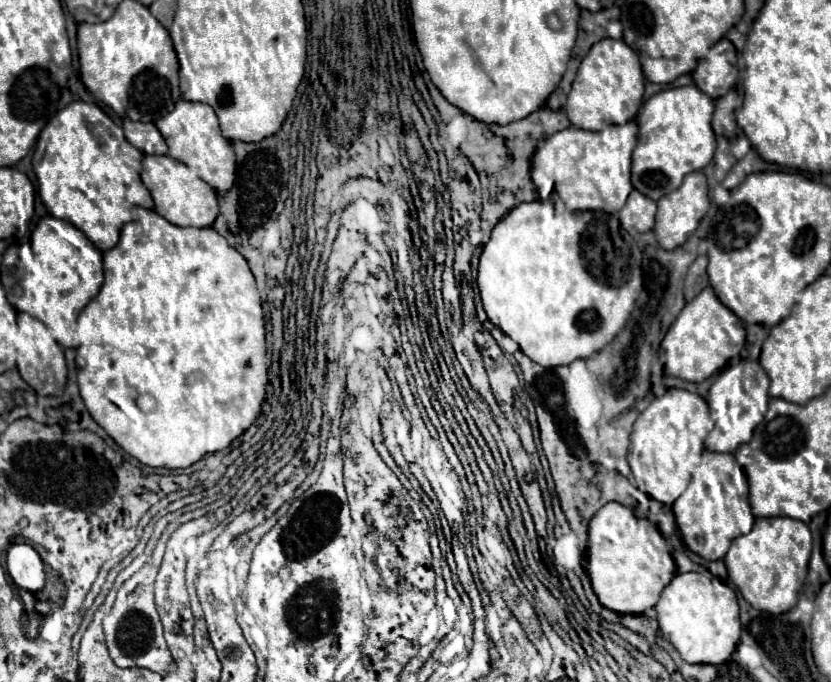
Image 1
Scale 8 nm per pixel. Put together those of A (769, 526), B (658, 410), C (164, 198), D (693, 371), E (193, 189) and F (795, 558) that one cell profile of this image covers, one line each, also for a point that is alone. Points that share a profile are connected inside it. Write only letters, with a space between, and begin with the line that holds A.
A F
B
C E
D

